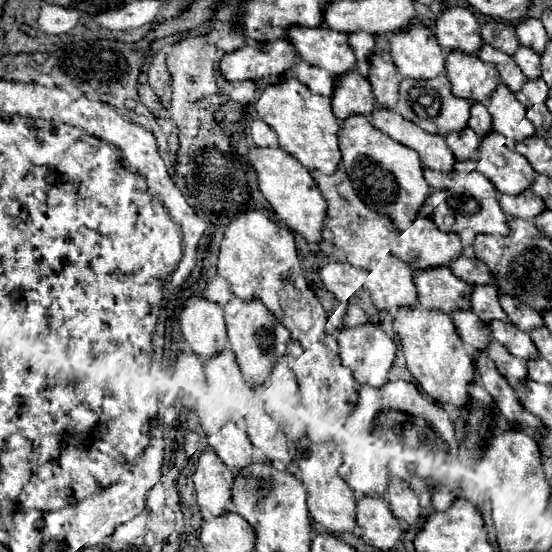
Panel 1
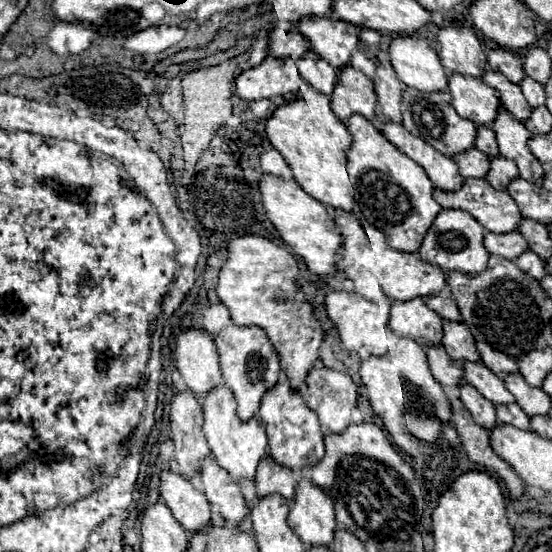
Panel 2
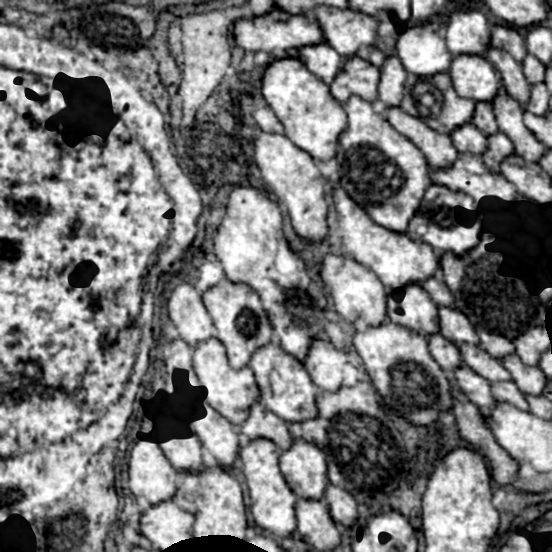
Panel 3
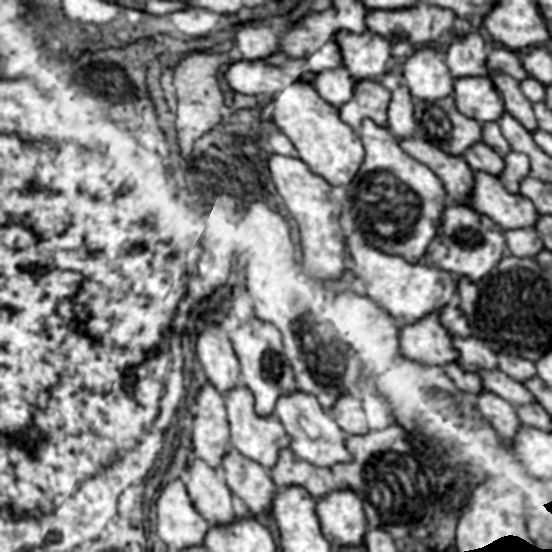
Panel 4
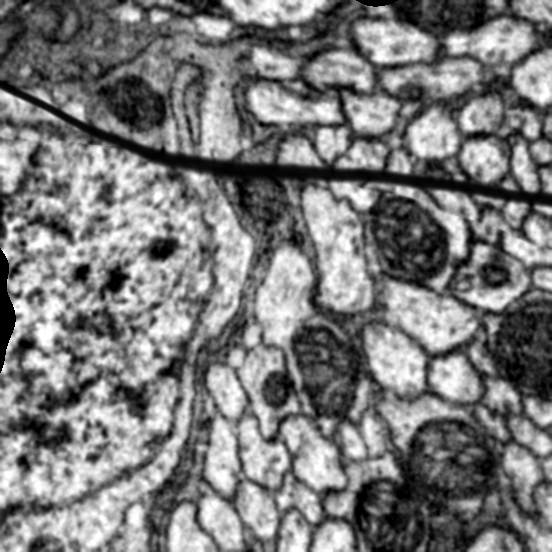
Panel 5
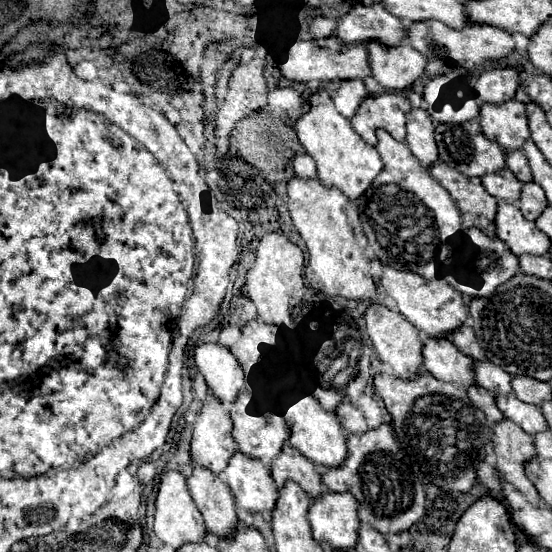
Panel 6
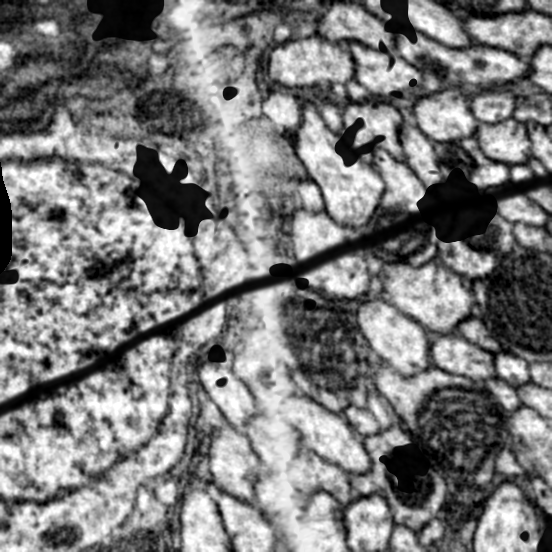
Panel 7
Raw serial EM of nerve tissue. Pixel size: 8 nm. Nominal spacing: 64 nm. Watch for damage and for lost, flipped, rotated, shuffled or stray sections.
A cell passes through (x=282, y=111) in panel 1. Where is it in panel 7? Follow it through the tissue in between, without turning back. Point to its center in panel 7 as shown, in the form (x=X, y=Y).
(x=351, y=191)

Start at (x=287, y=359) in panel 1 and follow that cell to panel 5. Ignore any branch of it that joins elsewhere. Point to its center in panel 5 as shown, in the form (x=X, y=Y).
(x=316, y=462)

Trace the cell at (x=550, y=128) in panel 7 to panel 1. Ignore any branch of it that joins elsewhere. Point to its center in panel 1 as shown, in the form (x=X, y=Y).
(x=529, y=61)

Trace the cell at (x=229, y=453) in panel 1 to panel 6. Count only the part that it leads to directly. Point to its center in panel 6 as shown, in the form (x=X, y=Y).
(x=213, y=498)

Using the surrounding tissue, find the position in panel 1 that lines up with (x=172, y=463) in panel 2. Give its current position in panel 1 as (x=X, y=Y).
(x=200, y=435)

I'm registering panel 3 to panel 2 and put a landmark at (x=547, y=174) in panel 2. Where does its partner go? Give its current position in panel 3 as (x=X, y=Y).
(x=539, y=149)

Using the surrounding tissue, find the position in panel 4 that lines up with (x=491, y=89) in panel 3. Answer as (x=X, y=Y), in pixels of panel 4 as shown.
(x=493, y=105)

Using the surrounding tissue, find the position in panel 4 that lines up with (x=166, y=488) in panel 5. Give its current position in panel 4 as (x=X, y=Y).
(x=157, y=470)

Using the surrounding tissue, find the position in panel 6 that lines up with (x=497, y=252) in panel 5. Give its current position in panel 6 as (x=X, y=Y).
(x=486, y=233)

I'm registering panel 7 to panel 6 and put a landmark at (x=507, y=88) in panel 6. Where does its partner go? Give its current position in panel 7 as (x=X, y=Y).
(x=505, y=104)

